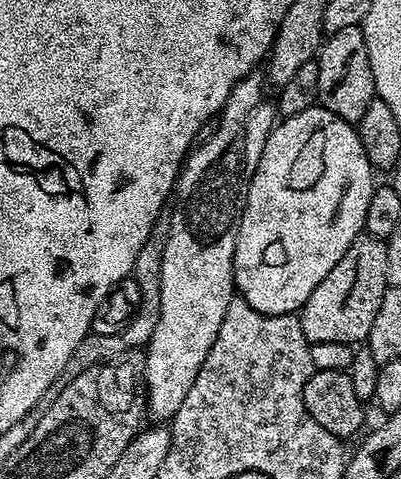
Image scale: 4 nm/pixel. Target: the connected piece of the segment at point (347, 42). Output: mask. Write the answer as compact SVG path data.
M343 27L343 31L328 34L315 60L319 67L317 99L321 108L350 123L361 121L367 107L371 107L377 97L375 79L371 75L371 59L367 55L367 43L361 28Z

